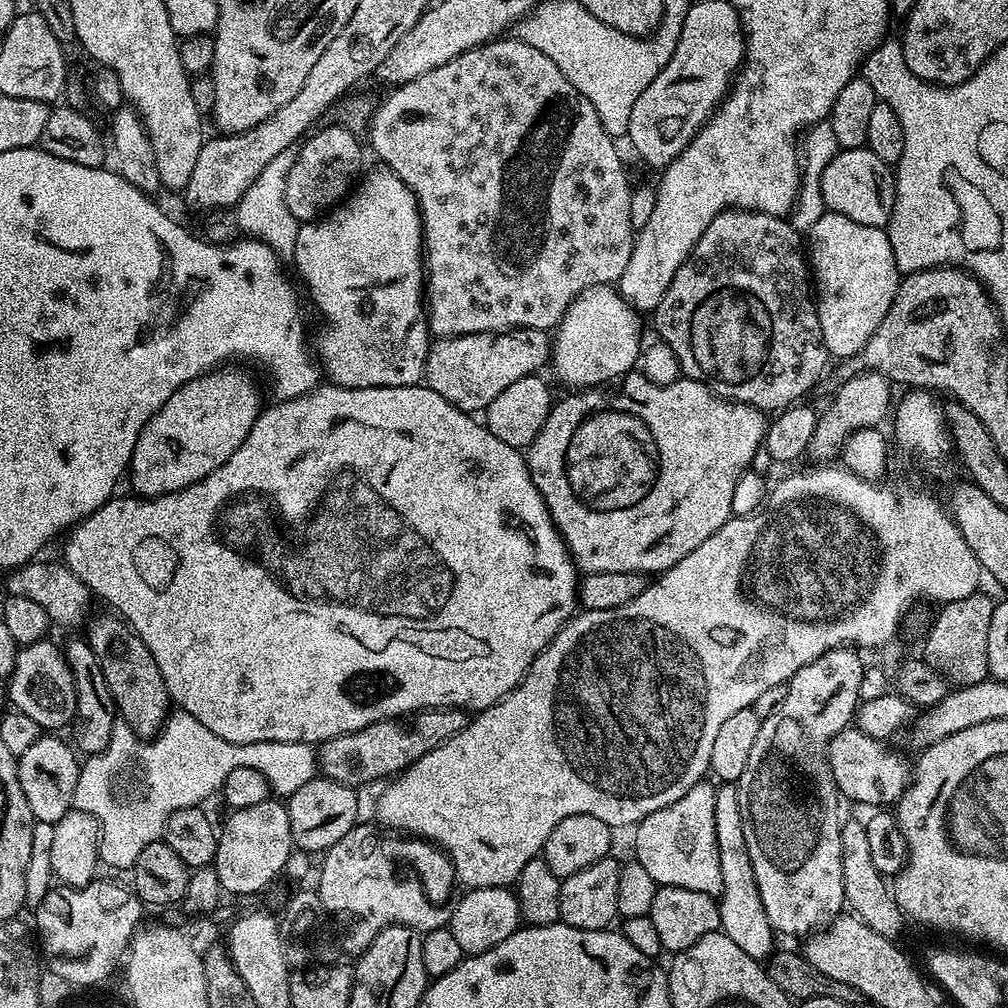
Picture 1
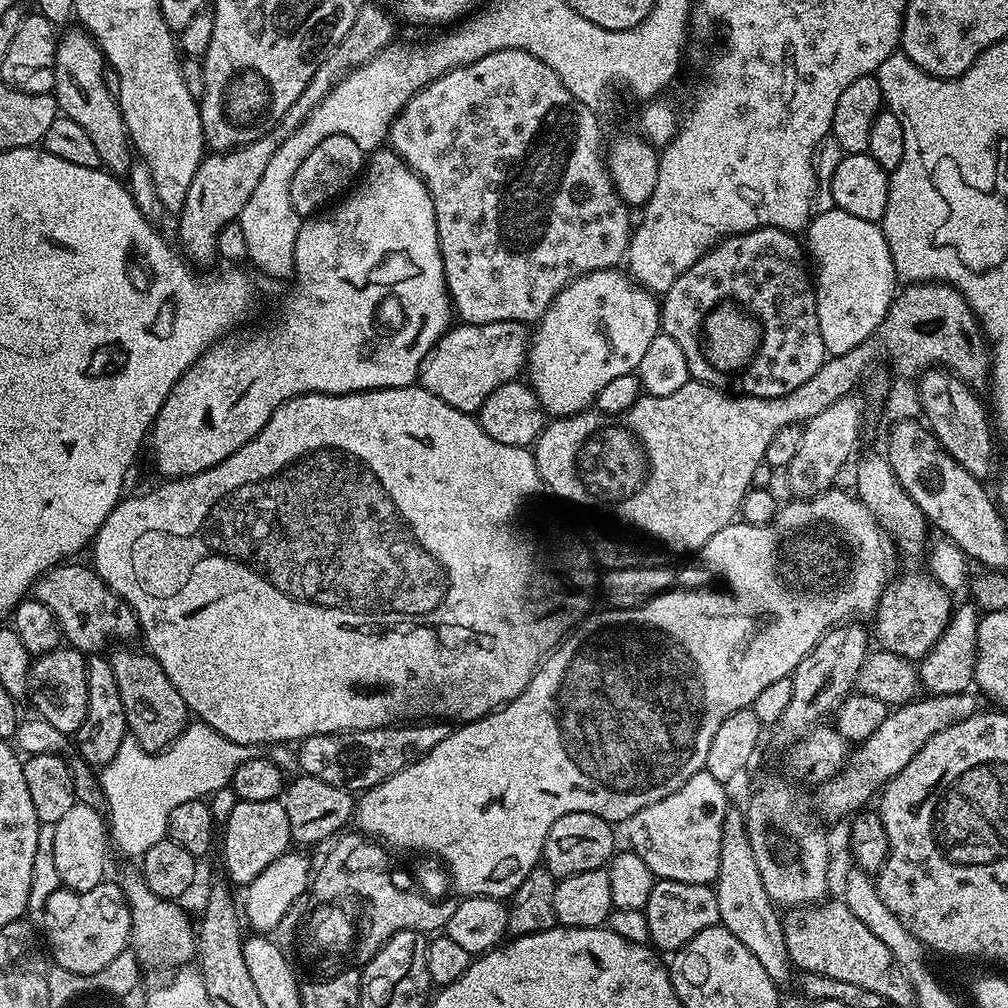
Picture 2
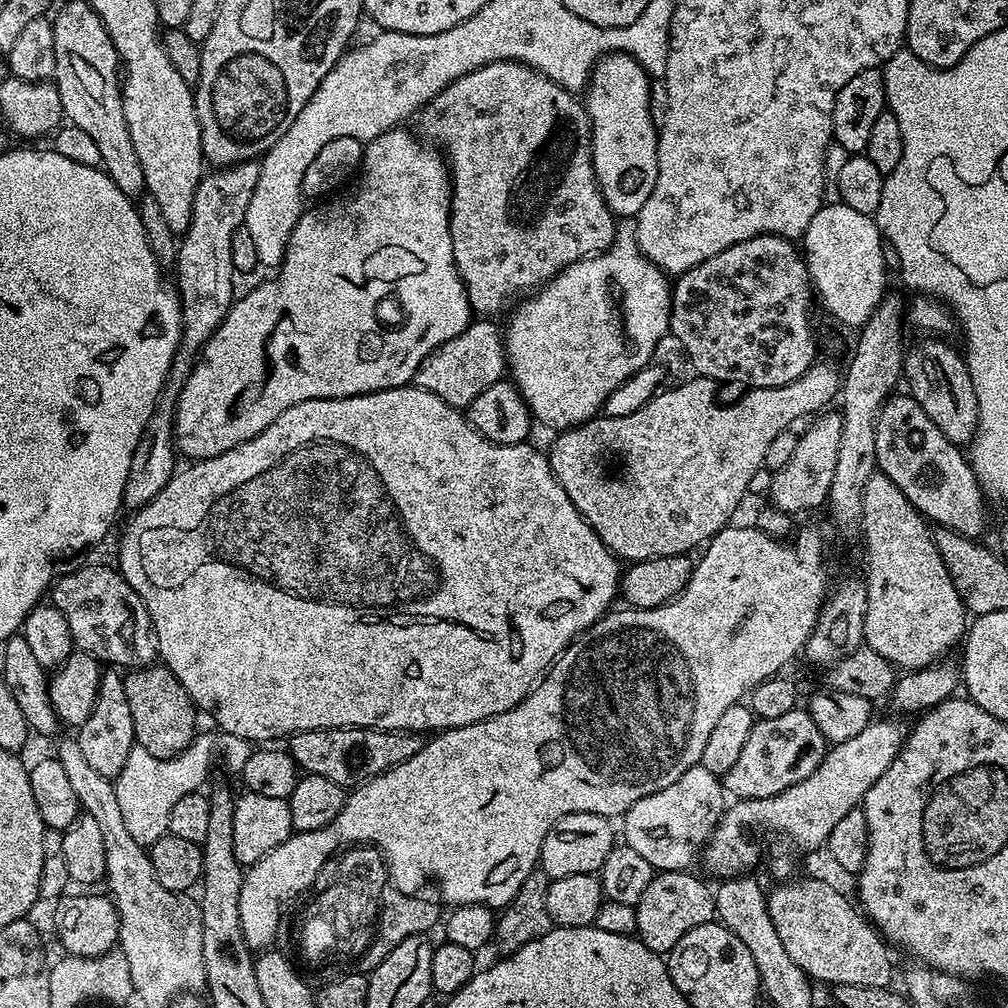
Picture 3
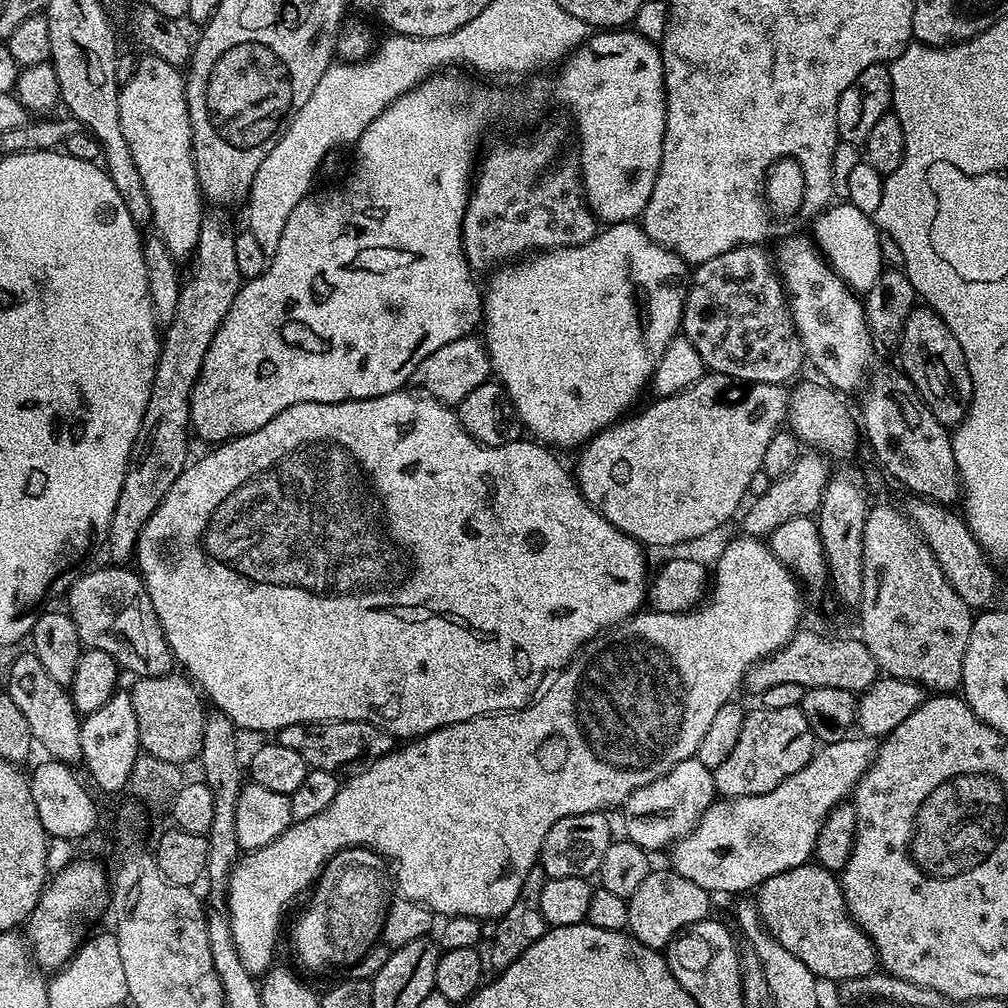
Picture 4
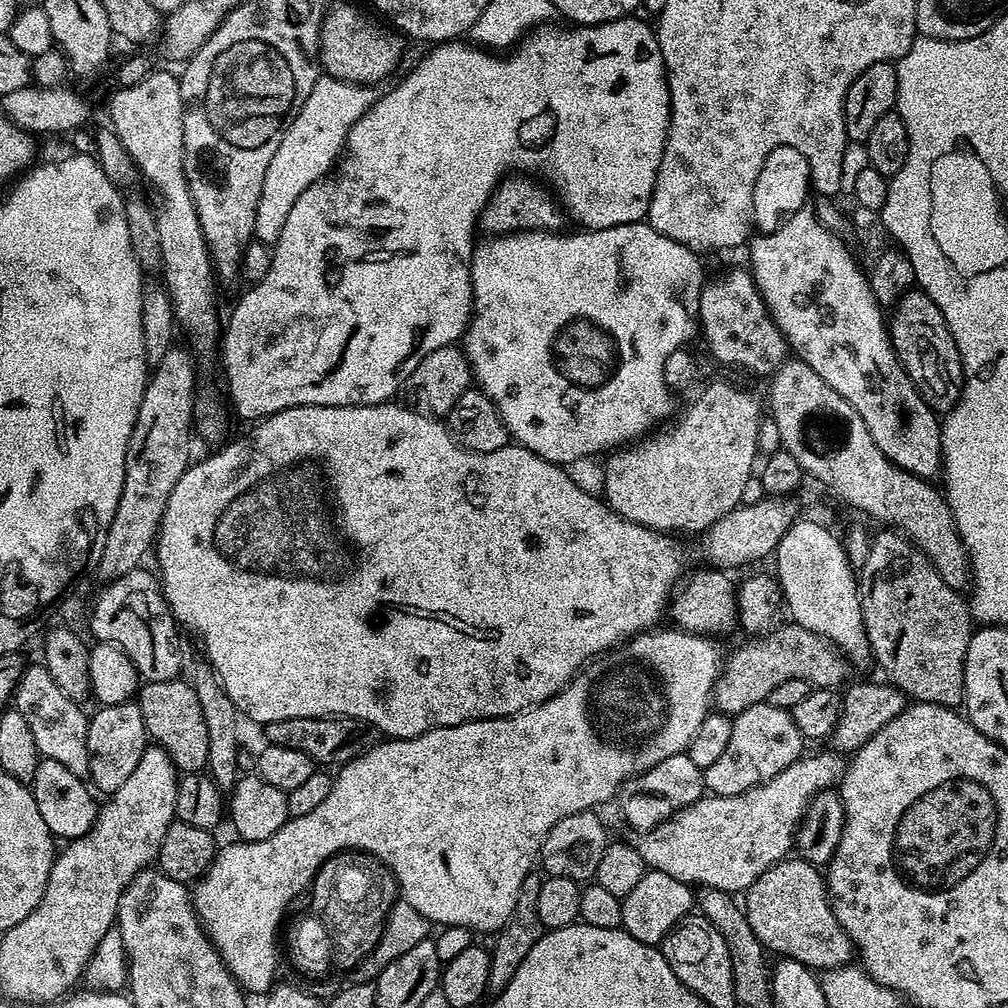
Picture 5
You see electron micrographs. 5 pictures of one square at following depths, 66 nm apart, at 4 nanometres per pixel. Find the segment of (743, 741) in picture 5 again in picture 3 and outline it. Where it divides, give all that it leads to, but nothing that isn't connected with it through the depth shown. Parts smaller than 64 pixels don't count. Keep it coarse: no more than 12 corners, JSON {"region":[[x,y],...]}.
{"region":[[803,707],[757,719],[722,778],[761,800],[810,778],[830,745]]}

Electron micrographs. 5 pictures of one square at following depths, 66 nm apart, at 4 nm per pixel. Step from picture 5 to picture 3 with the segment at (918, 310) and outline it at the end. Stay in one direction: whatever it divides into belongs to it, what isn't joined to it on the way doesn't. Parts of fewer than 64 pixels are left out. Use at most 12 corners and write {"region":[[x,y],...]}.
{"region":[[944,338],[904,354],[907,391],[957,446],[978,426],[967,359]]}

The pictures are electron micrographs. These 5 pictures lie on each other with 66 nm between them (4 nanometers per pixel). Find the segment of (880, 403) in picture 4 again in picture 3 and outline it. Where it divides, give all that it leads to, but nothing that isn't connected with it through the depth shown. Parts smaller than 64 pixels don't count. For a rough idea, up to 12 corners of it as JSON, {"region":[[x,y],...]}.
{"region":[[911,394],[876,419],[876,466],[933,525],[984,532],[967,455]]}

